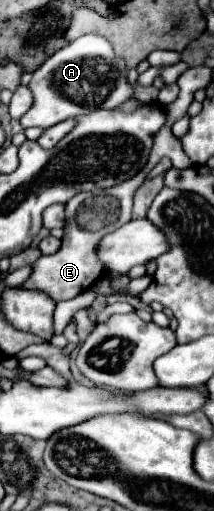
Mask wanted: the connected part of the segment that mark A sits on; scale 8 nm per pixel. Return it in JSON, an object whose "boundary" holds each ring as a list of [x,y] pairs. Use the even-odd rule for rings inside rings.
{"boundary":[[[82,35],[64,45],[32,73],[28,87],[34,95],[34,103],[20,119],[24,129],[46,129],[64,119],[88,115],[96,109],[112,109],[134,93],[134,87],[126,83],[126,63],[114,57],[112,45],[100,35]]]}

